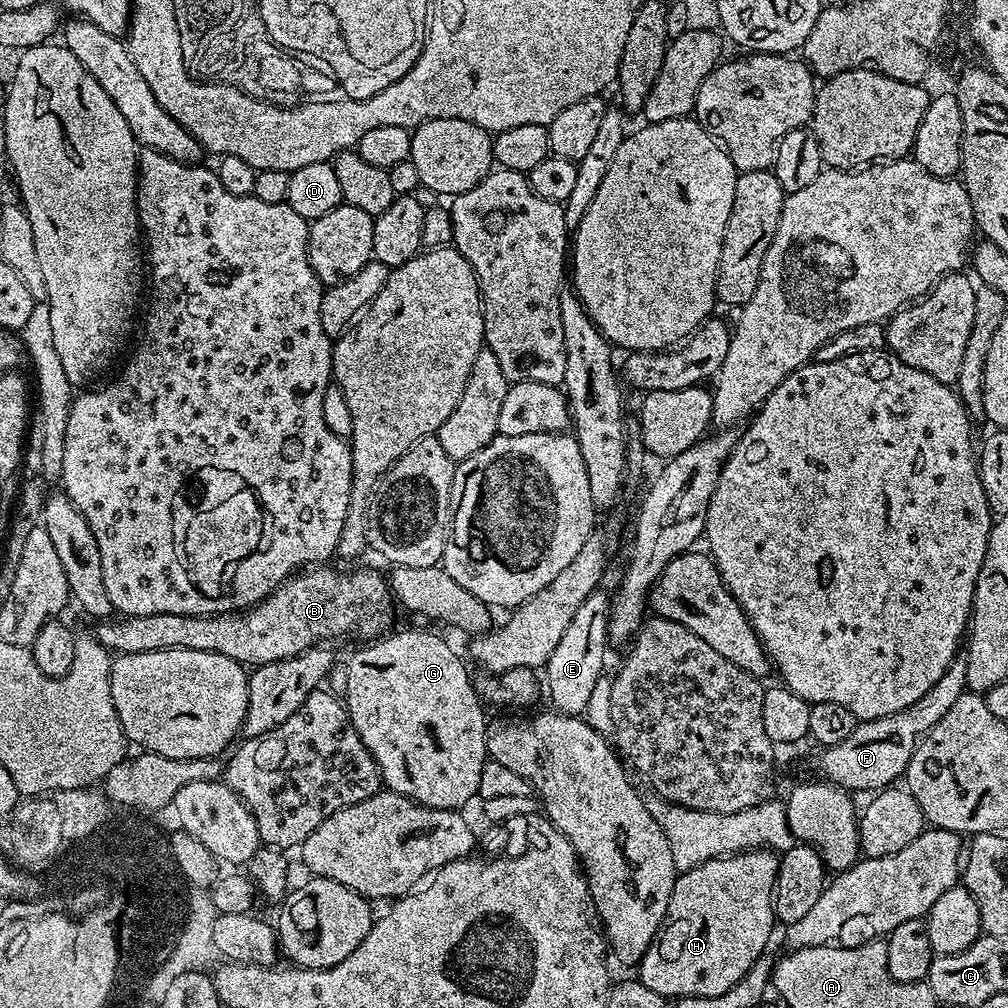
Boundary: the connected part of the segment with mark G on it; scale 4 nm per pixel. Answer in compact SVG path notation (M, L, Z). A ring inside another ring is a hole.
M431 630L409 631L393 631L383 638L373 639L349 658L348 717L376 760L387 791L402 794L425 808L459 810L470 797L477 795L479 779L482 778L486 761L485 705L473 681L472 684L468 681L463 662L442 637L435 636Z

